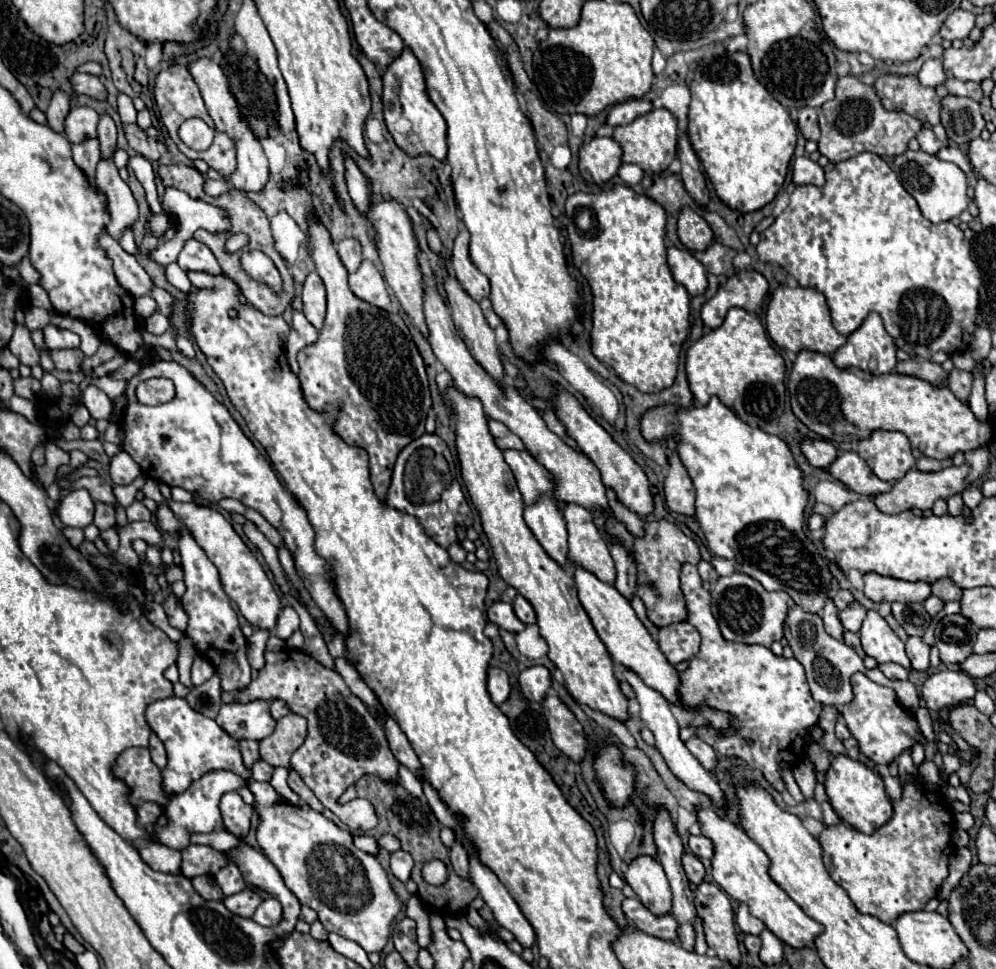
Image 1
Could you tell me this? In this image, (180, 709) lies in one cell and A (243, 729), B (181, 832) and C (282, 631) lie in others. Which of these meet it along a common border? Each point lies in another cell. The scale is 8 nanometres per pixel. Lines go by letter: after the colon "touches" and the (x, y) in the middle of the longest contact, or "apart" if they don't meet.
A: touches (225, 731)
B: touches (207, 772)
C: apart

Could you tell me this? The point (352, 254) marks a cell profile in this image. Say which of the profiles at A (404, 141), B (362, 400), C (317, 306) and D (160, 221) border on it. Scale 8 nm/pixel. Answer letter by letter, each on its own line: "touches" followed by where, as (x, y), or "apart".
A: apart
B: touches (341, 260)
C: apart
D: apart

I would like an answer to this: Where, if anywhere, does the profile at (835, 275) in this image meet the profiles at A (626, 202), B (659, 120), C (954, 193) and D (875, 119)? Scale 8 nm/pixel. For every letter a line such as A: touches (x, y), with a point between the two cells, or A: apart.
A: apart
B: apart
C: touches (914, 198)
D: touches (862, 152)

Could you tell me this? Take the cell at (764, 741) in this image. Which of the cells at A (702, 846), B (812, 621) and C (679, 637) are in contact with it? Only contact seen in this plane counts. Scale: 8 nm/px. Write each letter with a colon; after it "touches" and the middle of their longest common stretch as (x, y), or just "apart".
A: apart
B: touches (807, 681)
C: touches (700, 638)

